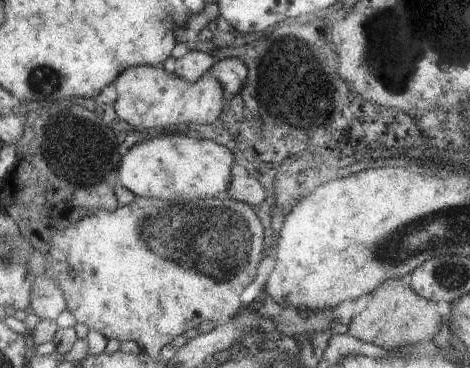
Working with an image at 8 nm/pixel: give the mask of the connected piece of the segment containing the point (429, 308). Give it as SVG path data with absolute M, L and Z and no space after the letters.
M400 279L385 280L368 296L369 303L354 316L348 334L387 350L401 351L402 347L432 340L441 324L446 322L444 316L450 309L449 303L432 302L418 296L409 284Z

